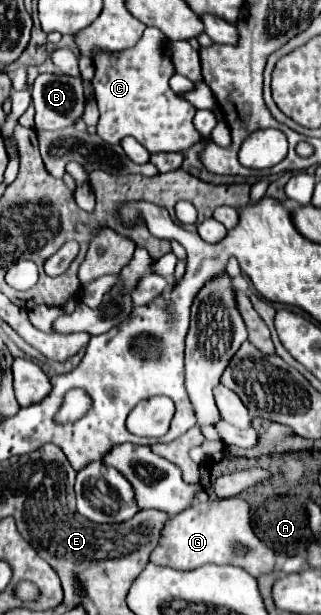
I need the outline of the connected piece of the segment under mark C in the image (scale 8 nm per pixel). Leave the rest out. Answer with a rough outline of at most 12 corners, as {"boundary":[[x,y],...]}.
{"boundary":[[154,27],[94,57],[98,135],[150,154],[200,139]]}

